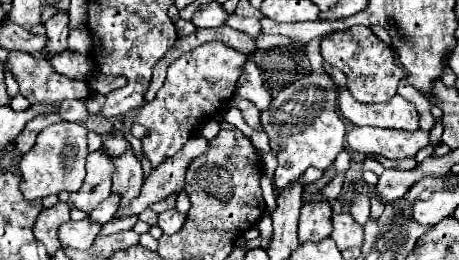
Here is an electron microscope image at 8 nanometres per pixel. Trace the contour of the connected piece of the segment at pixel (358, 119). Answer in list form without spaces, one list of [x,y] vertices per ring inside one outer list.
[[[340,89],[340,111],[342,115],[352,121],[354,125],[372,125],[372,127],[386,127],[386,129],[406,129],[416,131],[420,127],[420,115],[416,105],[406,101],[400,95],[394,95],[386,103],[366,105],[356,101],[346,89]]]

